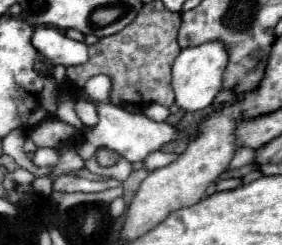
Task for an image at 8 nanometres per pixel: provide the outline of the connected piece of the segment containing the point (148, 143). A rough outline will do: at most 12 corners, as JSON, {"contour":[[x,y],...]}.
{"contour":[[97,104],[97,126],[77,146],[145,160],[185,132],[121,106]]}

